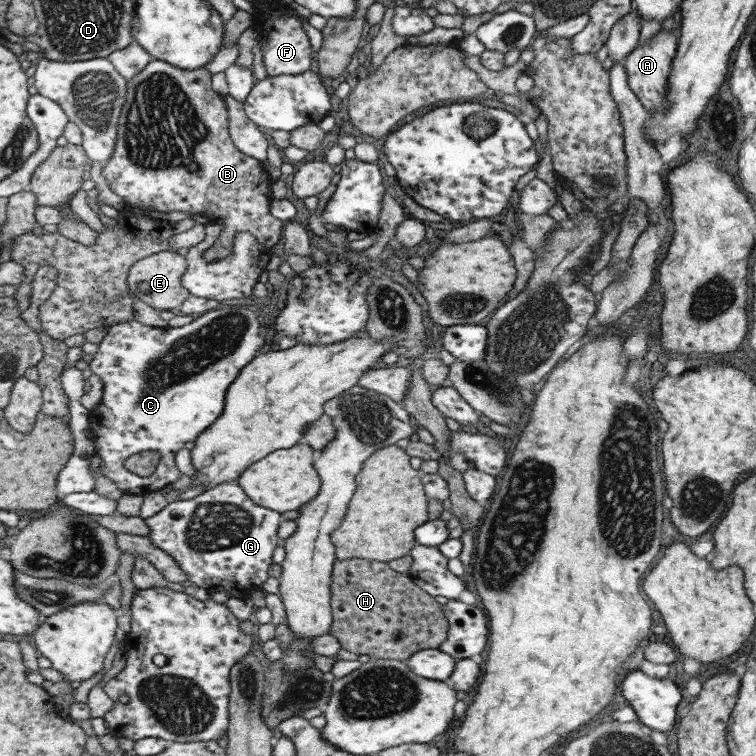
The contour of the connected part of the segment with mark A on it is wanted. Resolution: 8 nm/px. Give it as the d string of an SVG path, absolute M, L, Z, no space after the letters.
M660 30L643 44L637 45L627 56L623 65L626 70L629 88L641 101L643 108L649 113L666 111L666 80L670 71L671 59L676 51L676 41L673 30Z

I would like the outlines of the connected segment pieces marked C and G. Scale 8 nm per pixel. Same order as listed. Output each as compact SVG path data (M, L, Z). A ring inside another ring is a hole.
M220 306L179 327L153 328L132 319L107 328L105 336L97 344L97 352L92 354L87 365L102 382L99 403L94 409L88 410L87 428L94 454L99 456L103 468L98 473L107 477L121 492L133 494L136 499L178 480L181 473L173 462L175 452L187 442L194 442L197 435L221 414L229 384L255 356L255 351L265 344L263 338L259 337L256 317L256 310L247 306ZM143 450L157 450L161 454L155 472L147 478L134 476L123 468L127 456Z
M225 482L215 487L205 490L199 495L180 501L174 501L170 499L165 508L162 508L157 514L152 514L143 517L143 522L148 528L148 537L151 544L171 556L171 558L178 564L178 567L184 572L186 580L189 580L191 584L199 586L199 588L205 588L208 592L226 592L229 597L235 597L239 599L247 599L249 591L251 589L260 588L261 583L267 580L268 570L271 566L271 552L277 548L277 540L279 539L275 533L277 532L277 524L282 520L282 517L278 512L263 508L261 505L256 505L243 491L239 488L235 482Z

